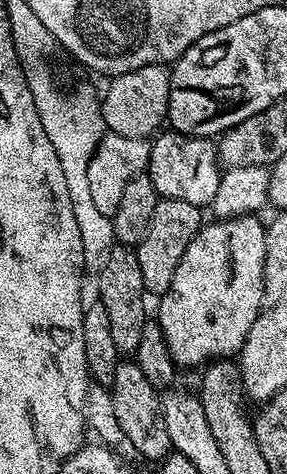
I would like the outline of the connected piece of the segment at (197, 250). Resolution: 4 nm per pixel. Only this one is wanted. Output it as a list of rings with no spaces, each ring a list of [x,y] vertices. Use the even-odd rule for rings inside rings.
[[[242,214],[236,218],[208,221],[195,233],[189,248],[185,248],[185,256],[181,256],[177,272],[173,272],[173,284],[169,284],[167,291],[158,299],[157,321],[161,332],[165,332],[165,344],[169,344],[171,359],[176,367],[202,367],[216,360],[230,359],[243,349],[245,336],[249,336],[249,328],[253,328],[253,320],[257,320],[264,309],[263,269],[267,226],[259,220],[254,214]]]

